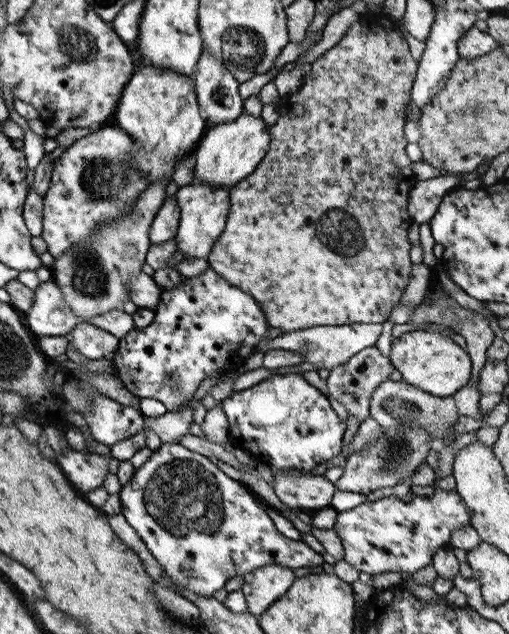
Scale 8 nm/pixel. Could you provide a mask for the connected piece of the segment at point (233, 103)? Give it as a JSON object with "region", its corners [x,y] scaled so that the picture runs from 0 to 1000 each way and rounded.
{"region":[[[399,73],[399,84],[391,90],[385,115],[377,123],[393,175],[413,199],[452,192],[466,188],[473,178],[481,178],[481,158],[473,158],[470,151],[472,132],[442,107],[442,103],[436,103],[430,93],[422,93],[415,80],[407,80],[403,73]]]}

